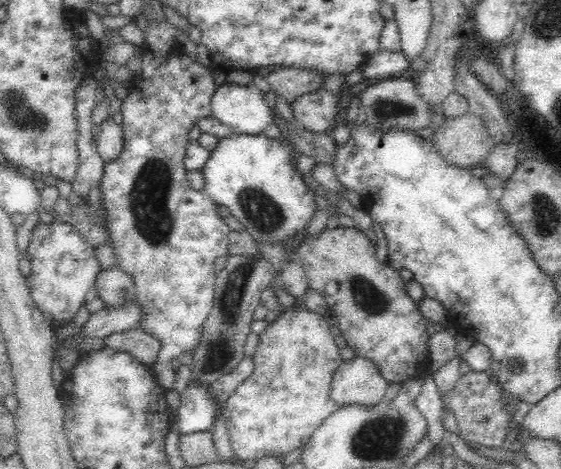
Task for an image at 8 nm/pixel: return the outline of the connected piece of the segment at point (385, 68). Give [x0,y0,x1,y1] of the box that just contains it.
[361,51,409,78]

